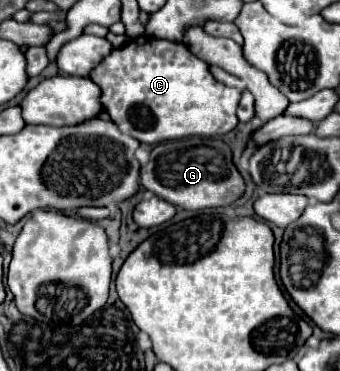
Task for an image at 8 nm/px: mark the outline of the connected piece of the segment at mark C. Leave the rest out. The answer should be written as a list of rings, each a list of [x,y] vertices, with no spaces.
[[[139,36],[129,40],[123,48],[115,48],[95,70],[89,74],[93,82],[101,88],[101,104],[109,112],[111,120],[119,126],[123,134],[131,134],[143,144],[159,144],[165,140],[179,140],[189,136],[219,138],[231,132],[237,120],[237,106],[241,100],[241,90],[217,82],[209,70],[209,64],[189,52],[183,42],[159,40],[151,36]]]

